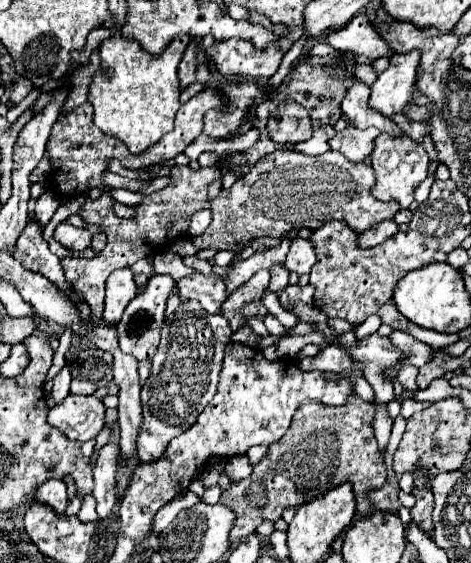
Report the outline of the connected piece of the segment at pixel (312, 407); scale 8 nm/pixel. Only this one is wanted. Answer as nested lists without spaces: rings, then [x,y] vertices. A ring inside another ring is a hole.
[[[355,392],[345,406],[321,406],[321,402],[301,404],[281,442],[269,446],[261,462],[253,466],[251,476],[233,480],[229,488],[223,490],[219,502],[237,514],[231,542],[253,534],[263,520],[275,522],[281,518],[285,506],[301,506],[347,480],[353,484],[357,510],[361,514],[375,512],[375,508],[369,506],[367,494],[385,484],[387,470],[373,434],[373,416],[375,406]]]

